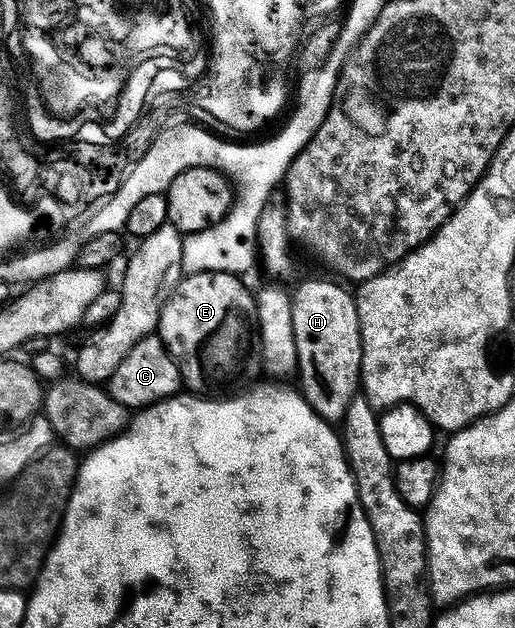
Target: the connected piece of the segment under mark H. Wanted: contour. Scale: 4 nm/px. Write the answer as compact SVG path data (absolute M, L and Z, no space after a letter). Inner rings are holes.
M333 281L303 282L297 293L292 294L292 302L300 392L306 403L324 421L341 423L344 422L351 403L359 397L363 351L357 298L344 289L344 284ZM318 371L321 377L317 377Z

